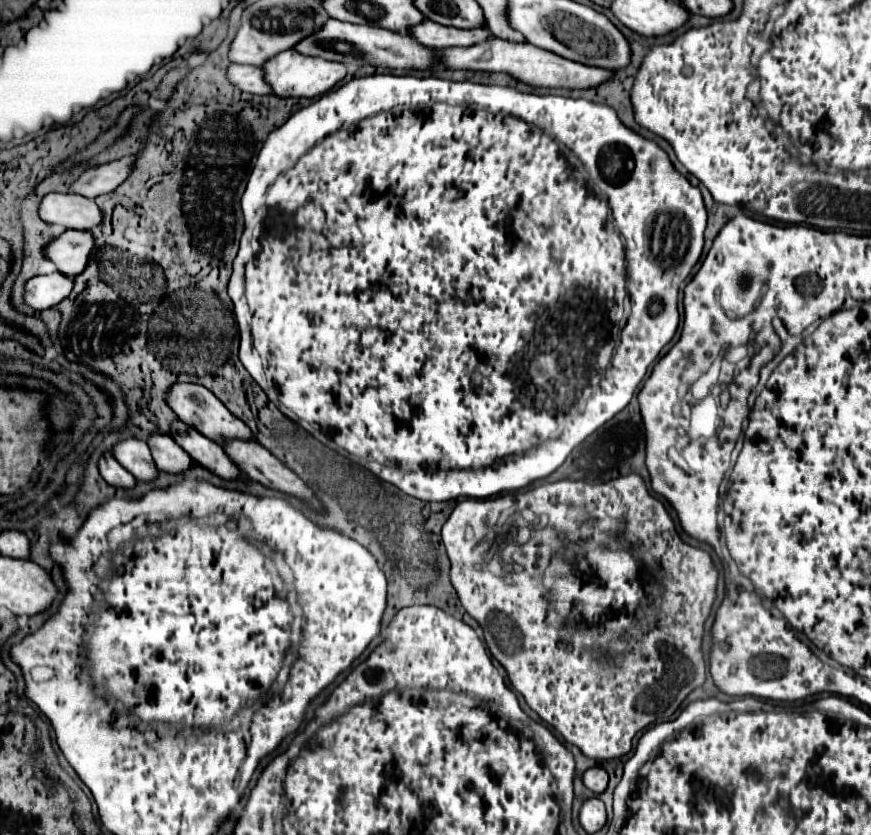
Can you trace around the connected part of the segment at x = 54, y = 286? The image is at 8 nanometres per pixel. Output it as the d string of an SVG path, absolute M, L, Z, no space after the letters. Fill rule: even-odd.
M58 272L46 276L34 276L24 284L24 302L34 310L46 310L62 302L70 294L72 278Z

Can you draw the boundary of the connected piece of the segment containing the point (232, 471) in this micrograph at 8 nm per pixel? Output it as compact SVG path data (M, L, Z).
M174 420L170 424L170 436L174 438L174 442L178 442L182 450L190 454L194 462L206 466L214 474L228 480L240 476L240 470L230 462L230 458L226 458L226 452L222 450L222 446L212 442L210 438L204 438L204 434L200 434L198 430L186 426L180 420Z

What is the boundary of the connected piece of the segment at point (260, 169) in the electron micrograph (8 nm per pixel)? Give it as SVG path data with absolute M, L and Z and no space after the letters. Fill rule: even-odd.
M376 74L376 76L350 80L342 88L338 88L334 92L328 92L328 94L320 96L316 102L308 104L306 108L294 112L280 128L272 130L270 138L264 142L240 204L242 204L242 214L244 214L244 234L242 234L242 242L240 242L242 246L240 246L240 252L237 253L233 261L233 271L230 282L228 282L228 294L230 294L232 302L234 302L234 314L236 314L238 330L240 330L240 362L250 372L250 376L262 386L262 390L268 394L268 398L276 404L276 392L278 392L278 406L282 410L288 410L288 414L308 422L312 426L310 434L314 438L318 438L324 446L336 450L344 457L349 456L352 462L360 464L364 468L370 468L384 482L390 482L396 488L400 488L402 492L406 492L406 494L410 494L410 496L414 496L418 500L424 500L424 502L444 502L444 500L454 500L454 498L460 498L460 496L464 496L464 498L490 498L490 496L496 496L496 494L502 494L502 492L512 492L512 490L526 488L534 480L546 478L556 468L560 468L564 464L564 460L570 456L570 452L582 440L586 440L592 432L596 432L602 424L606 424L612 416L616 416L632 400L632 396L634 396L638 384L642 382L648 366L656 360L660 350L666 344L670 344L670 340L676 334L678 318L680 318L680 314L678 314L678 292L680 292L682 282L688 278L690 270L696 266L696 262L698 262L698 258L702 254L704 230L706 230L706 208L704 208L700 190L696 186L692 186L680 172L676 172L676 168L668 160L666 152L656 142L646 140L640 134L636 134L630 128L626 128L618 120L616 112L610 106L596 104L596 102L590 102L590 100L584 100L584 98L556 96L556 94L538 96L538 94L520 92L520 90L516 90L512 86L474 84L474 82L468 82L468 80L452 82L452 80L442 80L442 78L436 78L436 76L418 78L418 76ZM642 188L646 190L646 194L650 194L650 200L658 198L658 202L662 204L662 210L656 216L648 216L646 204L640 202L642 200L642 192L640 192ZM262 202L268 202L266 216L258 216L258 210L262 210ZM534 234L536 236L540 234L540 238L546 242L546 246L534 246ZM626 286L628 286L628 296L630 296L630 302L632 302L632 310L630 310L630 316L626 320L626 326L620 328L620 320L624 316ZM608 356L610 356L610 364L602 370L600 364L604 364Z

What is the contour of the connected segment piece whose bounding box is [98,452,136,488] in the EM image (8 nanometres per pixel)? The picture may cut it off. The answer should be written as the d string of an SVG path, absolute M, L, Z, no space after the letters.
M104 452L98 460L98 470L100 470L100 476L112 484L112 486L124 486L124 488L130 488L136 484L134 476L130 472L126 472L126 468L122 468L116 458L110 454L110 452Z

